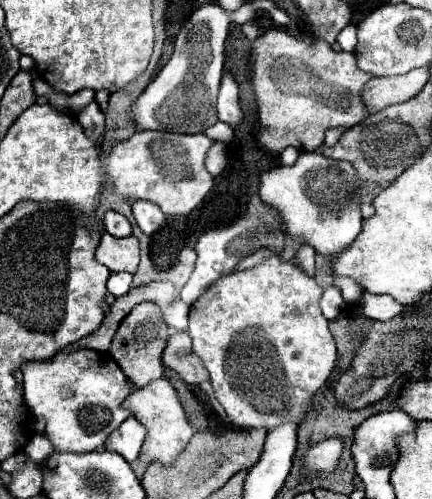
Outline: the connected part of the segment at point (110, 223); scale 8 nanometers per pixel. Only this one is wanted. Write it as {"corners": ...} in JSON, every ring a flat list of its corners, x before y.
{"corners":[[106,212,104,216,104,228,108,234,112,234,114,238,126,238,132,234,132,228,130,228,130,222,118,214,118,212]]}

